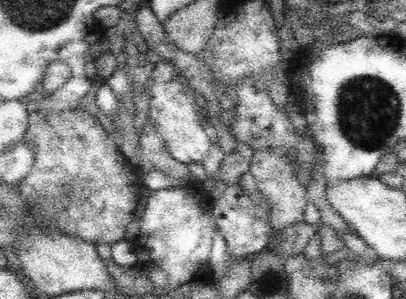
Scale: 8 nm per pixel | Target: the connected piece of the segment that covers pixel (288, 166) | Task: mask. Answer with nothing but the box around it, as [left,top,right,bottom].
[248,150,307,232]

